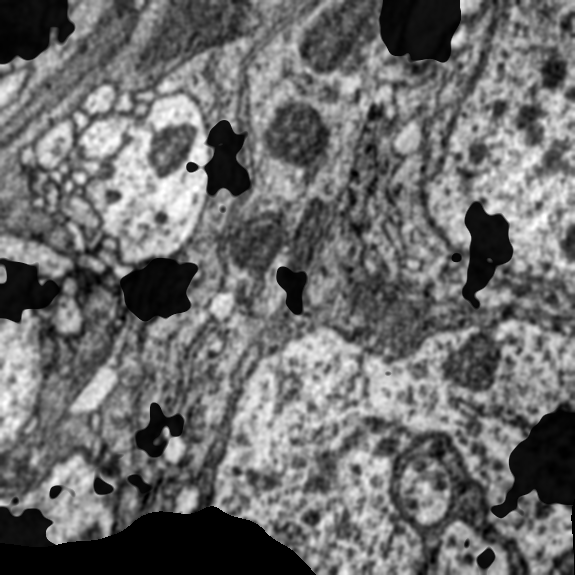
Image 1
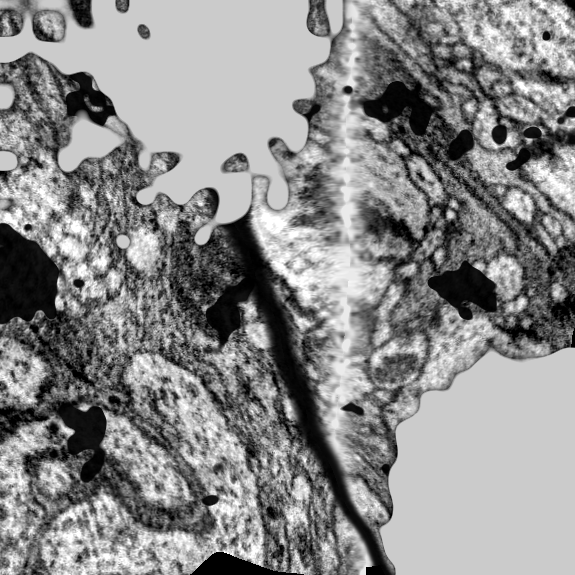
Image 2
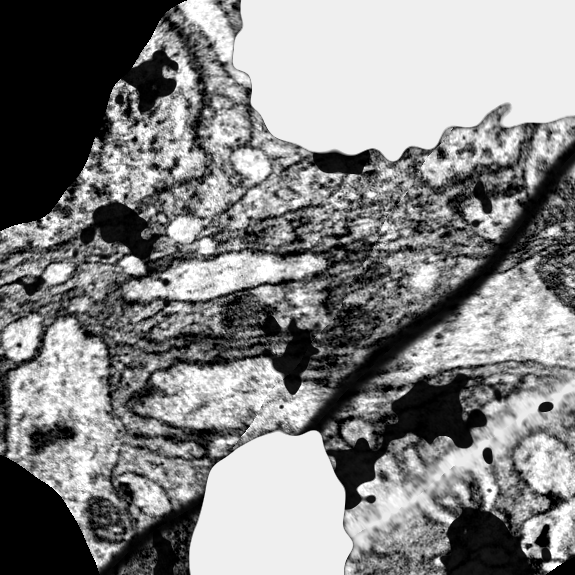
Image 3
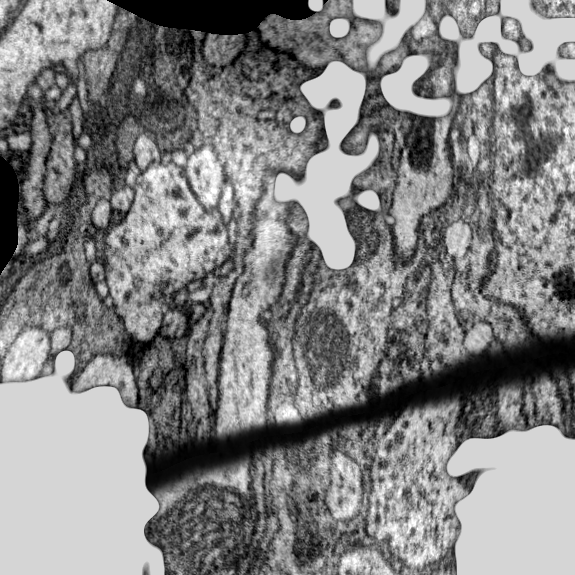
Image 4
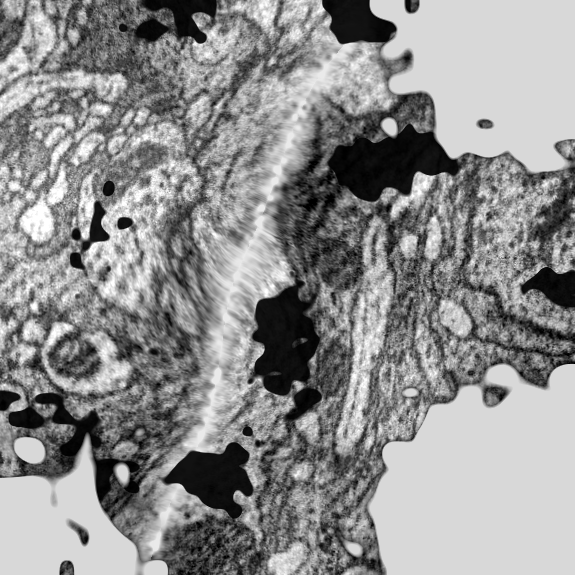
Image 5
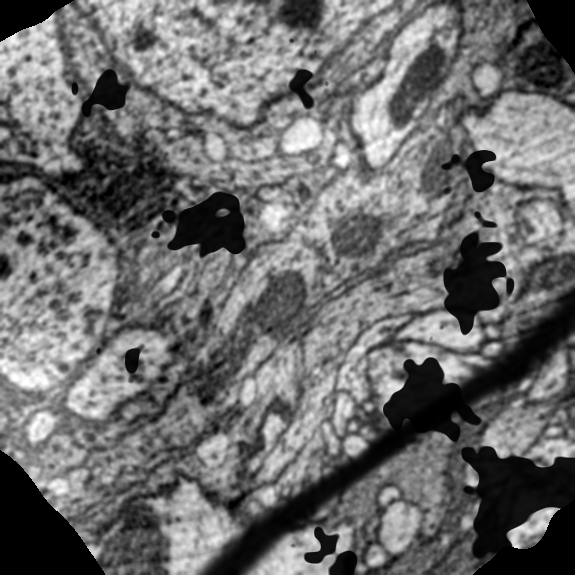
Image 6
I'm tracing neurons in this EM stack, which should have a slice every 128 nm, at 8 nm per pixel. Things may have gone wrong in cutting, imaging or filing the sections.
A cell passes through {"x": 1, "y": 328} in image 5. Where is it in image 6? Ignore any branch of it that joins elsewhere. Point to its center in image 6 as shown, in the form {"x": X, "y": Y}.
{"x": 399, "y": 526}

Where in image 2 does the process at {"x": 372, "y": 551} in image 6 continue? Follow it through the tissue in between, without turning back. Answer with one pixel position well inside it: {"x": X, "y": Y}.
{"x": 519, "y": 306}

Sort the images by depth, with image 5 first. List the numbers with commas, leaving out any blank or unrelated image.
5, 3, 4, 6, 2, 1

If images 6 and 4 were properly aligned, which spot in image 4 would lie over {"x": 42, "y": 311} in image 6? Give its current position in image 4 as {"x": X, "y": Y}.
{"x": 418, "y": 471}

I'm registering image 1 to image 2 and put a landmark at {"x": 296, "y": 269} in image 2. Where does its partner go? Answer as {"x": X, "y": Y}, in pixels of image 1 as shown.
{"x": 157, "y": 209}

